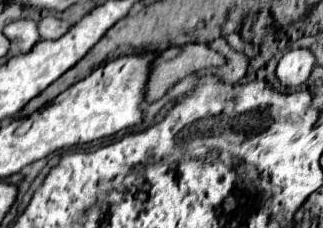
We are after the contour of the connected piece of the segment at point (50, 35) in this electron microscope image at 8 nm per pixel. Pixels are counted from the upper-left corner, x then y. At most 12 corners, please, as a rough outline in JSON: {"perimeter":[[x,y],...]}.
{"perimeter":[[46,16],[38,22],[40,40],[58,40],[70,20]]}

